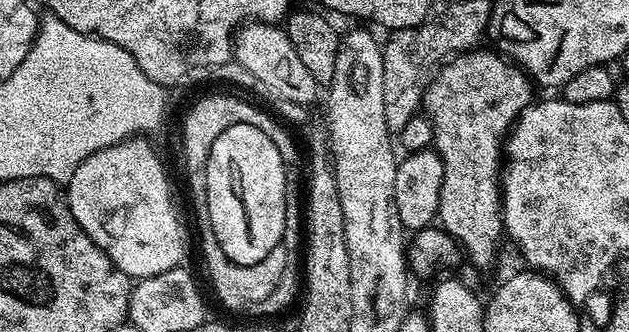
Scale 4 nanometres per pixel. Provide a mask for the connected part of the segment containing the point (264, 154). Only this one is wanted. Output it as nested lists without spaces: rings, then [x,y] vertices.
[[[239,123],[224,131],[209,148],[207,159],[207,208],[211,215],[211,228],[227,259],[235,264],[255,264],[282,244],[284,235],[284,183],[285,167],[279,150],[259,128]]]

